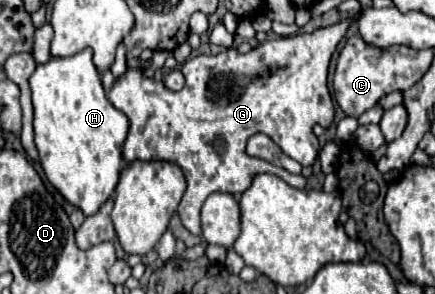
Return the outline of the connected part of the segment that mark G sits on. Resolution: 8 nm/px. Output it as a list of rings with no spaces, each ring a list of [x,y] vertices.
[[[343,19],[313,33],[277,37],[257,45],[247,55],[227,49],[217,57],[187,59],[181,65],[185,75],[185,87],[181,91],[169,91],[153,77],[143,79],[145,69],[129,67],[107,93],[113,107],[129,119],[123,161],[163,159],[183,169],[187,187],[177,213],[193,235],[201,235],[201,203],[215,191],[241,195],[249,189],[253,177],[261,173],[277,175],[291,187],[304,189],[306,179],[301,174],[291,174],[265,159],[249,157],[245,151],[247,139],[255,133],[265,133],[285,155],[303,167],[313,165],[319,153],[313,125],[329,129],[335,117],[327,87],[329,61],[351,21]]]

